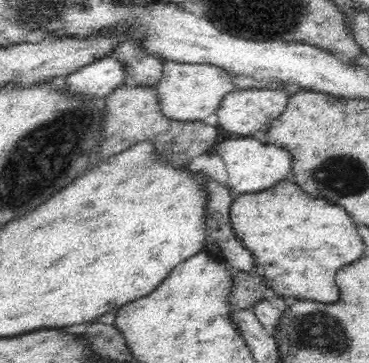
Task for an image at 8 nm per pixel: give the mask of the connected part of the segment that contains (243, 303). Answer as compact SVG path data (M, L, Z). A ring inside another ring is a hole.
M234 270L233 277L232 291L228 295L233 307L251 311L258 301L274 295L278 296L271 287L264 283L264 279L254 272L236 272Z

